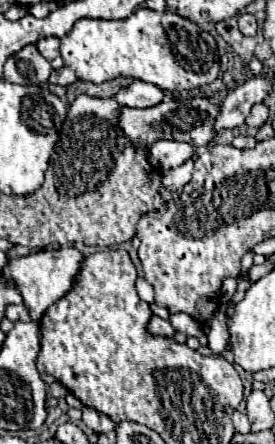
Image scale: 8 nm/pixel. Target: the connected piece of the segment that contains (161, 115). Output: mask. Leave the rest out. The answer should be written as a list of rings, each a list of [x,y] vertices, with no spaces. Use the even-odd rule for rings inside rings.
[[[204,96],[184,98],[184,100],[166,100],[166,102],[160,102],[158,106],[144,108],[144,110],[124,106],[118,112],[118,128],[126,134],[126,138],[130,138],[130,142],[134,142],[134,146],[138,146],[138,150],[146,150],[158,140],[178,140],[198,148],[198,146],[206,146],[216,134],[214,120],[218,116],[218,108],[220,106],[212,104]]]

